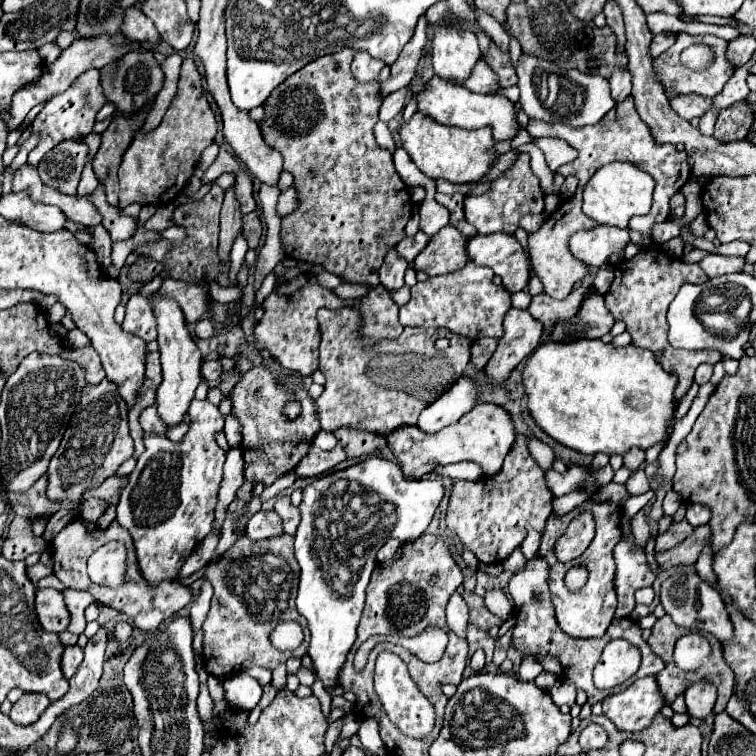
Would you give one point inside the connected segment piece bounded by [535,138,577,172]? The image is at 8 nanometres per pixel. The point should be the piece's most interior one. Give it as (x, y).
(557, 152)

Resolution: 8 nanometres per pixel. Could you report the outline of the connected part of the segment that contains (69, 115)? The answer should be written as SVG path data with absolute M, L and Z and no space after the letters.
M89 70L87 74L81 74L73 86L57 96L53 96L45 108L37 114L37 118L33 120L31 124L31 134L37 134L39 136L39 142L37 146L29 152L29 160L27 164L29 166L37 166L41 162L41 158L51 150L55 148L59 142L63 140L77 140L81 142L87 134L93 132L93 126L95 126L95 116L97 112L101 110L101 106L107 102L105 94L103 94L103 88L99 84L99 70Z

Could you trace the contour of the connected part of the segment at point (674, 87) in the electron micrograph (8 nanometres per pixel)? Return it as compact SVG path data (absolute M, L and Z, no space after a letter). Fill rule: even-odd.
M679 32L677 36L675 36L675 44L669 48L669 50L665 50L659 58L655 58L655 76L657 76L657 80L663 84L663 88L665 88L665 94L677 94L677 96L681 96L681 94L701 94L701 96L709 96L709 98L715 98L721 90L723 90L723 86L725 86L725 82L731 78L731 74L733 74L733 70L731 70L731 66L727 66L727 60L725 60L725 50L727 50L727 44L729 42L725 42L723 38L717 38L717 36L693 36L693 34L687 34L687 32ZM693 44L705 44L705 46L711 46L711 50L713 50L713 62L711 62L711 66L707 66L707 68L703 68L703 70L689 70L689 68L685 68L683 64L681 64L681 60L679 60L679 56L681 56L681 52L685 50L685 48L689 48L689 46L693 46Z

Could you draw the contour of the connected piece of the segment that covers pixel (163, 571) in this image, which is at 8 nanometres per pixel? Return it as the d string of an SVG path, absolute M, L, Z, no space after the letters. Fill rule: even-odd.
M193 400L189 408L191 428L181 444L175 444L167 438L157 438L157 434L145 434L143 444L145 452L137 458L135 470L129 474L129 482L121 492L117 504L117 522L129 530L141 576L147 580L149 586L159 586L165 580L173 580L185 560L191 556L195 546L211 532L215 504L217 504L217 490L223 478L223 464L225 452L215 442L215 432L223 430L223 416L217 406L209 400Z

